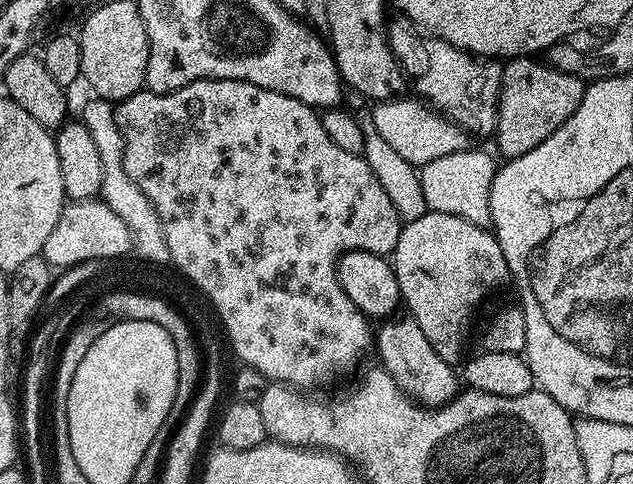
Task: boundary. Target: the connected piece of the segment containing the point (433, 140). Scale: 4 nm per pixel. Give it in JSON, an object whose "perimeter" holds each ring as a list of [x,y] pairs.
{"perimeter":[[[408,97],[388,98],[384,102],[377,102],[371,107],[370,113],[375,134],[384,137],[405,160],[410,160],[412,166],[419,168],[430,164],[430,160],[442,160],[442,156],[469,149],[470,135],[467,130],[423,101]]]}

